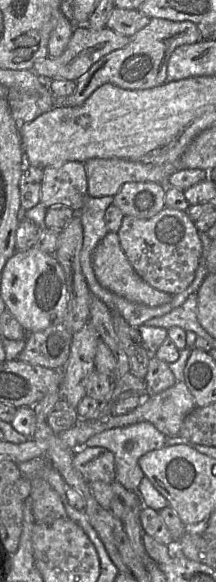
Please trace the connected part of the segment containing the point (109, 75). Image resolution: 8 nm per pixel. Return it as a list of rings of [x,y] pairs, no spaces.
[[[150,18],[150,22],[140,31],[130,37],[130,42],[124,48],[115,50],[94,63],[90,69],[76,80],[75,91],[63,98],[56,99],[56,106],[81,106],[89,96],[101,85],[109,83],[128,90],[143,90],[164,84],[167,65],[172,52],[179,46],[193,44],[200,40],[200,32],[191,21],[171,21],[162,18]]]

